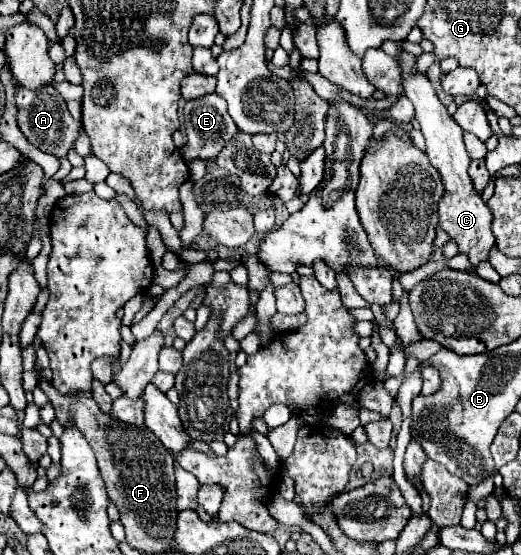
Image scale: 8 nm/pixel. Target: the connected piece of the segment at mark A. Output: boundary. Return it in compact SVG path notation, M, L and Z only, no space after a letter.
M48 84L42 90L26 90L20 86L20 92L16 92L16 104L20 104L20 130L42 152L54 154L56 158L66 158L68 150L72 148L74 140L78 138L80 124L70 116L64 98Z

